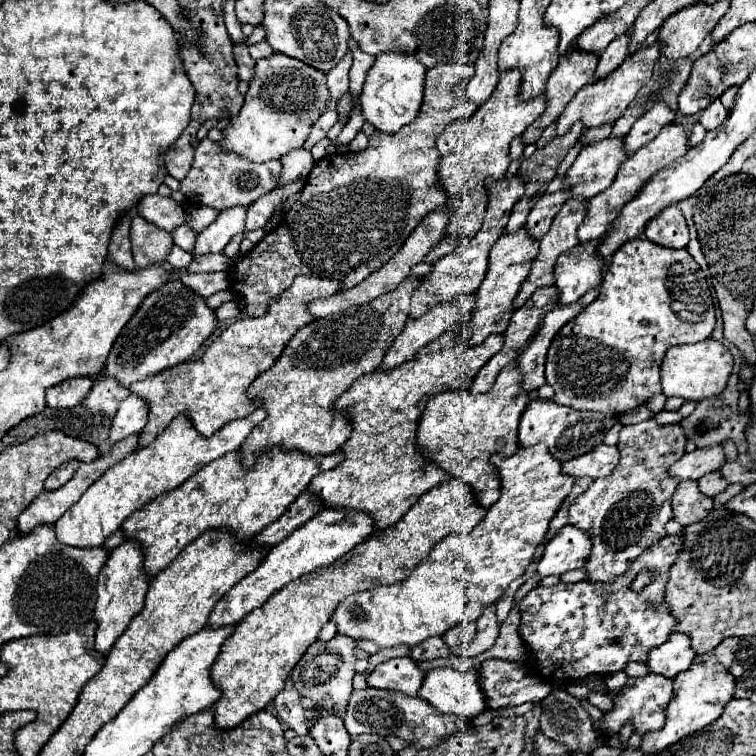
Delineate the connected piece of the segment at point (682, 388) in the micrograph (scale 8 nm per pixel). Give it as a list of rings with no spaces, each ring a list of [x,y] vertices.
[[[706,339],[694,345],[672,347],[666,353],[664,363],[660,367],[662,391],[666,397],[684,397],[688,401],[702,401],[702,399],[720,395],[728,383],[732,367],[734,367],[732,353],[714,339]]]

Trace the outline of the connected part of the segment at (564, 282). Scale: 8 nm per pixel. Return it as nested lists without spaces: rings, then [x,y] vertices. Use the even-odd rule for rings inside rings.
[[[602,239],[586,241],[574,249],[562,253],[556,265],[556,287],[560,289],[558,303],[574,303],[586,291],[602,283],[604,261],[598,257],[598,247]]]

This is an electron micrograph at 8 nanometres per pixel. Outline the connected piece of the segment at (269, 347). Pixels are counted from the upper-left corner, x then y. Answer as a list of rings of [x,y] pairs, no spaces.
[[[300,275],[294,279],[292,287],[270,305],[270,311],[264,317],[246,317],[226,327],[222,335],[218,335],[206,349],[202,359],[184,361],[166,369],[164,373],[156,373],[144,381],[134,383],[130,393],[146,399],[150,405],[148,423],[140,433],[140,445],[152,443],[156,435],[162,433],[180,413],[186,413],[192,419],[196,431],[204,437],[214,435],[228,421],[252,413],[260,403],[248,397],[250,383],[274,365],[274,359],[282,355],[282,349],[290,343],[298,329],[314,321],[314,315],[308,313],[308,303],[320,297],[330,297],[340,289],[340,281]]]

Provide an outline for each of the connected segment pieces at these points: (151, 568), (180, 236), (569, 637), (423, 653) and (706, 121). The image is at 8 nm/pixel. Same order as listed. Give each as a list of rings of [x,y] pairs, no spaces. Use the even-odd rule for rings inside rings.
[[[282,447],[264,449],[256,455],[252,469],[242,465],[240,451],[230,451],[222,459],[212,461],[206,469],[198,471],[190,481],[178,485],[170,493],[156,497],[150,505],[136,509],[122,525],[128,539],[138,539],[144,547],[144,569],[148,575],[160,573],[178,553],[208,529],[228,529],[238,539],[250,539],[264,527],[274,523],[290,503],[310,485],[310,481],[344,461],[340,451],[332,455],[302,455],[302,451],[286,451]]]
[[[184,223],[184,225],[180,225],[178,229],[172,231],[172,239],[174,239],[174,245],[178,245],[180,249],[192,251],[194,243],[196,243],[196,233]]]
[[[680,535],[664,537],[658,541],[658,545],[646,549],[642,557],[636,557],[634,565],[630,565],[622,577],[610,581],[610,585],[578,581],[536,587],[530,591],[518,603],[522,615],[518,633],[532,655],[528,669],[550,685],[556,685],[556,681],[560,681],[558,685],[570,685],[574,679],[624,671],[624,667],[632,661],[646,663],[650,649],[666,643],[674,625],[678,625],[670,613],[670,605],[664,601],[664,591],[670,577],[668,571],[682,553],[682,545],[684,537]],[[642,567],[654,567],[658,577],[654,583],[636,593],[630,589],[630,585]],[[646,599],[654,601],[656,607],[646,605]]]
[[[428,637],[426,641],[422,641],[422,645],[416,645],[410,653],[410,657],[418,661],[430,661],[430,659],[440,659],[448,655],[450,655],[450,649],[444,645],[442,637]]]
[[[716,99],[702,111],[700,123],[704,125],[706,131],[714,131],[714,129],[718,129],[718,125],[722,125],[726,121],[726,117],[728,117],[728,113],[726,113],[724,105],[720,103],[720,99]]]

